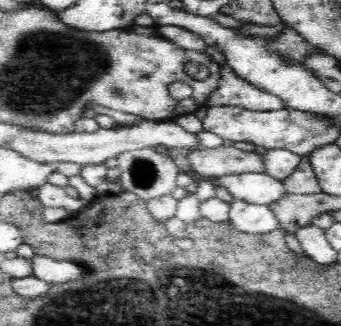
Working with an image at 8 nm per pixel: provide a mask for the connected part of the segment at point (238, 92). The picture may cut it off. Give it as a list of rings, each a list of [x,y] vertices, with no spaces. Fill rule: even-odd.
[[[227,65],[223,66],[223,79],[219,87],[207,96],[204,105],[207,108],[237,106],[255,111],[277,111],[284,108],[281,99],[237,79]]]

